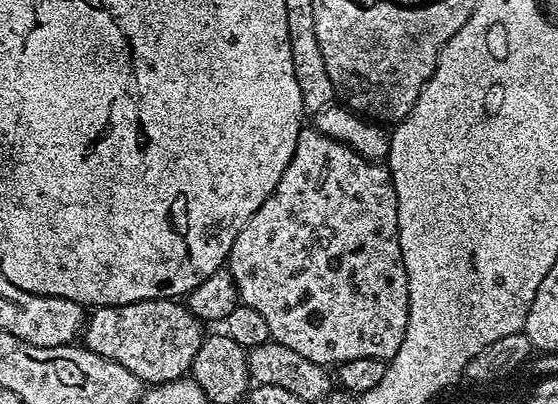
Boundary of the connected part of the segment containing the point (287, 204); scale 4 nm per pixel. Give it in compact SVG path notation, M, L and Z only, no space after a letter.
M305 127L297 135L297 147L293 151L293 159L289 159L289 167L285 167L285 175L281 175L281 183L277 183L273 195L269 195L269 199L265 199L265 203L257 207L253 219L249 219L245 227L241 227L237 239L233 239L233 247L225 265L231 270L240 302L253 307L253 311L259 312L265 318L265 324L271 332L271 340L297 351L297 355L305 355L305 359L313 359L313 363L324 367L335 367L349 359L370 357L386 362L395 356L405 339L405 327L409 319L409 287L405 263L401 255L397 193L391 182L391 171L386 164L362 157L357 150L346 145L345 142L327 137L314 127Z

